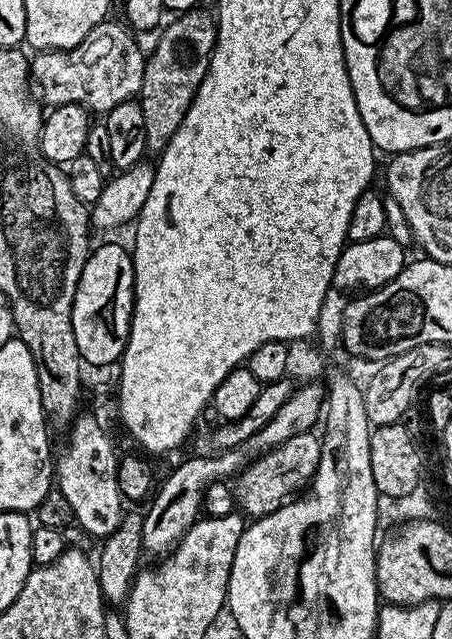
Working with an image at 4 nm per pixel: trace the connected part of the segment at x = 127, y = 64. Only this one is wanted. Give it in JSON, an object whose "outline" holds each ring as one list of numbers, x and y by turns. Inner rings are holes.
{"outline":[[113,21,99,23,75,48,43,50,32,55,31,74,36,89,46,103,49,101,50,107,75,104,90,112,108,112,115,104,138,97,147,54,141,51,140,44,132,38,134,35,120,21]]}

